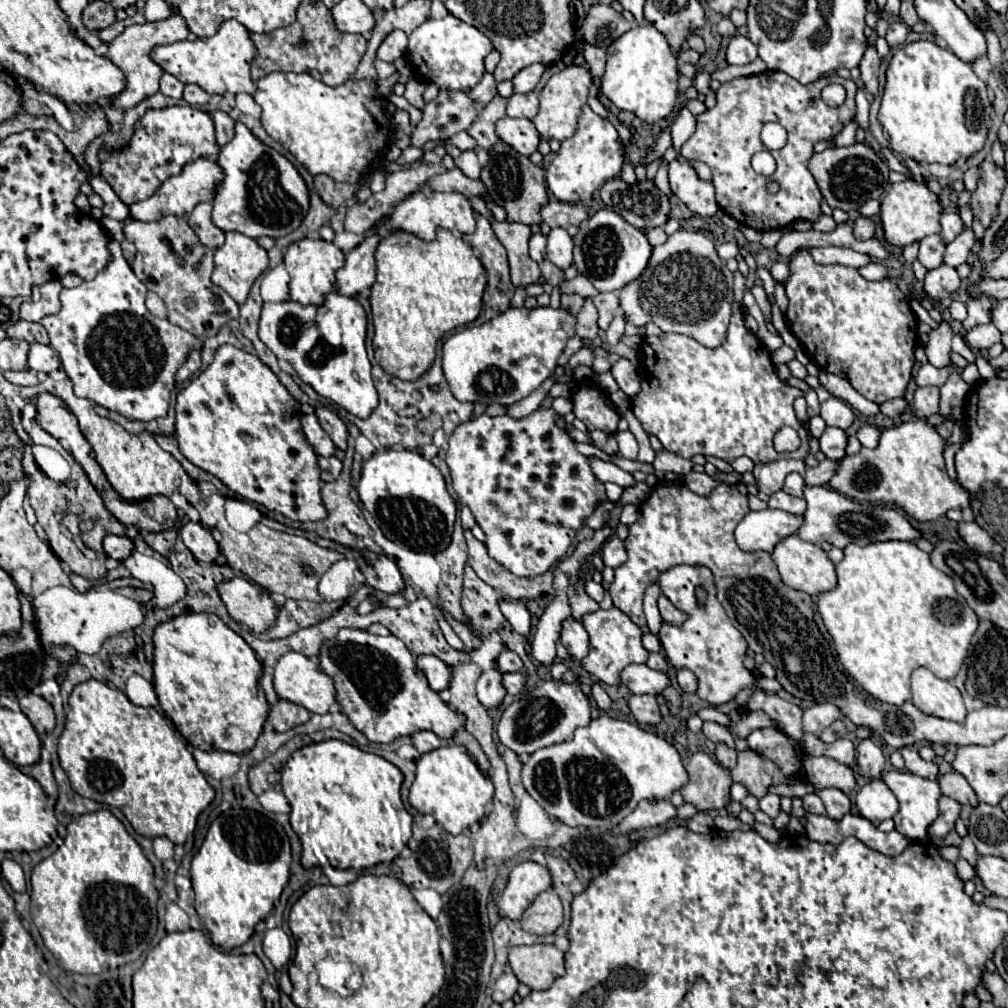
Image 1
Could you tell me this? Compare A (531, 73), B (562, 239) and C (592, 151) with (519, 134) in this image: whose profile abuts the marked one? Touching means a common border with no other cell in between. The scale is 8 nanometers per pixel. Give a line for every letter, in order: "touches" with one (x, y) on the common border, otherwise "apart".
A: apart
B: apart
C: apart

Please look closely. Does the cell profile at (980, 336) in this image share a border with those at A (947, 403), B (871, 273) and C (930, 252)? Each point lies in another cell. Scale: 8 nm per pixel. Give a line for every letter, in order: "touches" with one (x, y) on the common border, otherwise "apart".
A: apart
B: apart
C: apart

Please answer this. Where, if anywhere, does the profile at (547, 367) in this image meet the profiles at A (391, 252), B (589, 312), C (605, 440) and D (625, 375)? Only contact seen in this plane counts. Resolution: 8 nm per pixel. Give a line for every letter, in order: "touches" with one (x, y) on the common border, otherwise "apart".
A: touches (458, 329)
B: touches (574, 326)
C: apart
D: apart

